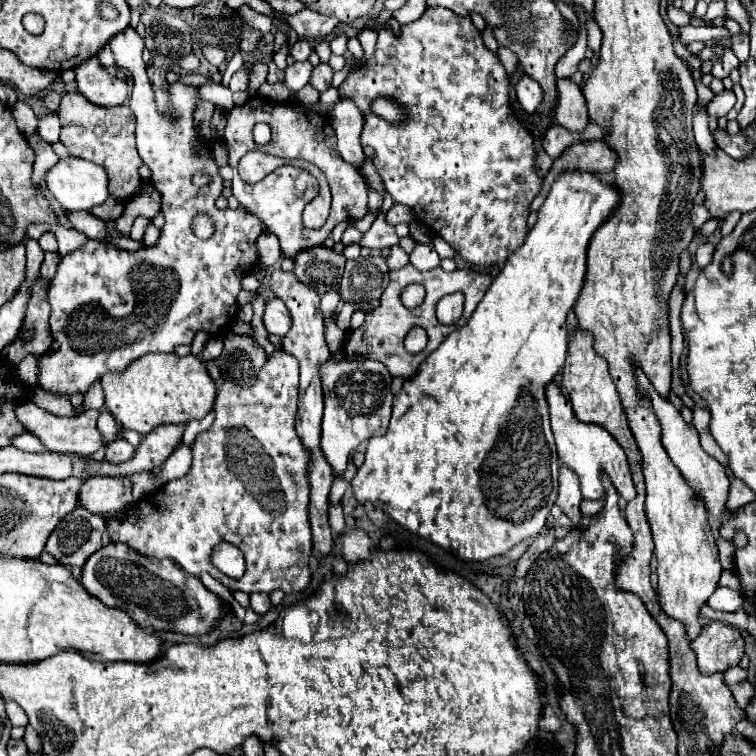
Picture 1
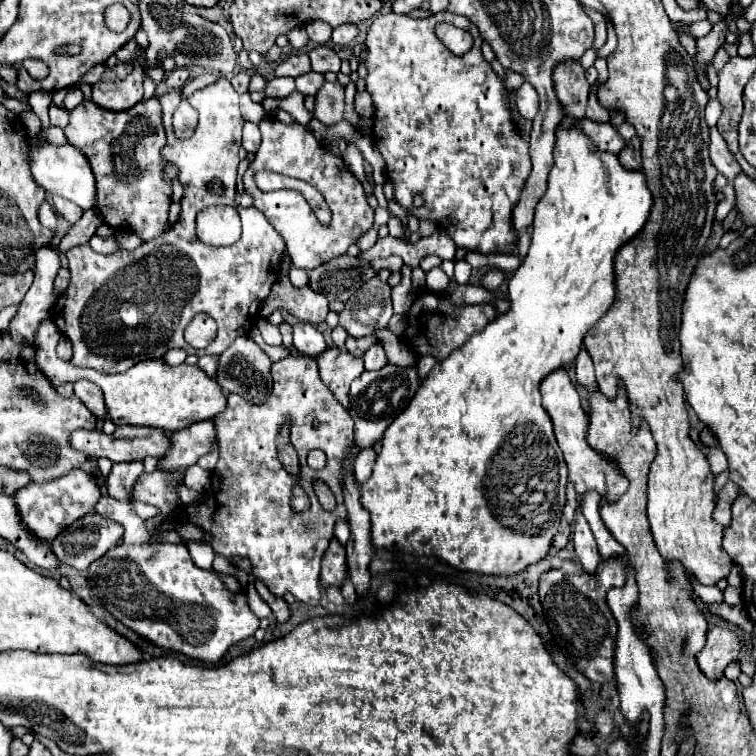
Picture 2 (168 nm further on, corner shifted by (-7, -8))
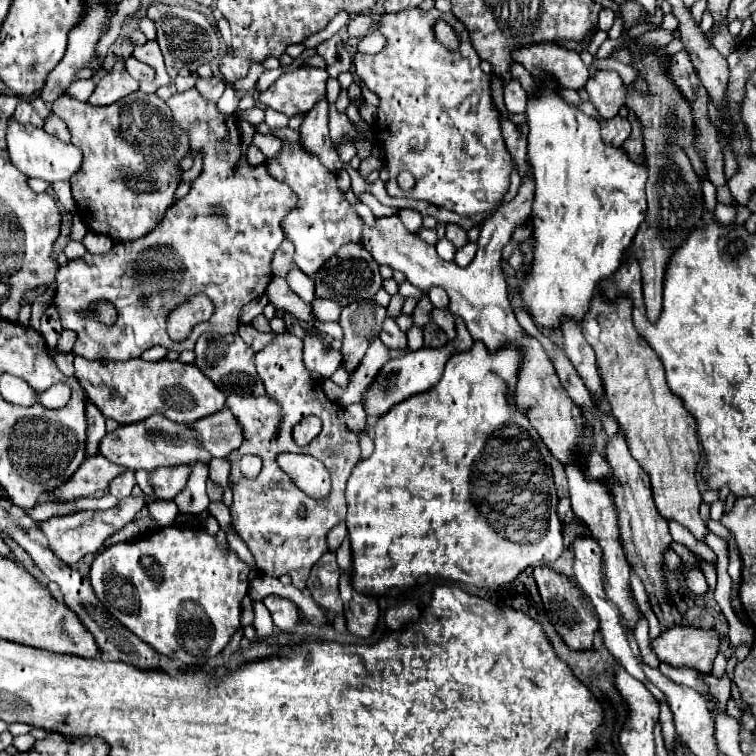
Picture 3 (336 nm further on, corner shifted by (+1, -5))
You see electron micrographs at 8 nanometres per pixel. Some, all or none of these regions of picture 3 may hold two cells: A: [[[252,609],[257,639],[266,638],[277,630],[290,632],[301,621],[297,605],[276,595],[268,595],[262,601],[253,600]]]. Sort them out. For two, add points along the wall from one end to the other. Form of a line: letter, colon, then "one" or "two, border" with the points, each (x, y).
A: two, border (262, 601), (271, 617), (272, 623), (277, 629)

